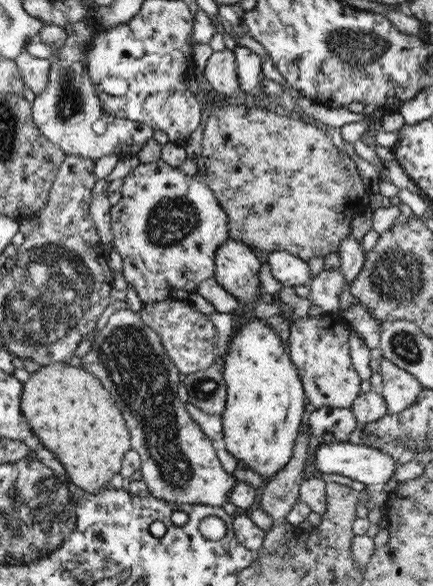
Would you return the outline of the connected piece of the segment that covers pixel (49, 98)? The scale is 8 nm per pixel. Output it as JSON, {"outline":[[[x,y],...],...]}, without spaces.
{"outline":[[[85,18],[63,25],[67,38],[55,58],[49,58],[45,88],[35,94],[31,104],[31,119],[39,132],[65,154],[96,160],[104,155],[137,153],[151,138],[153,129],[147,124],[116,118],[105,113],[97,99],[95,87],[85,70],[85,47],[93,39],[91,23]]]}

